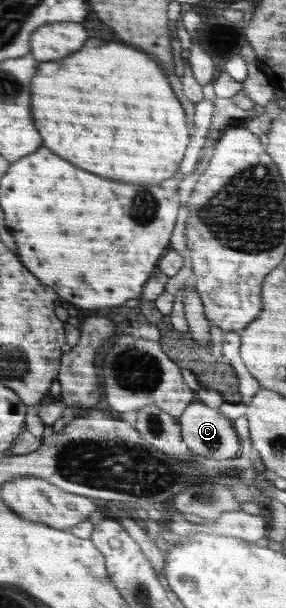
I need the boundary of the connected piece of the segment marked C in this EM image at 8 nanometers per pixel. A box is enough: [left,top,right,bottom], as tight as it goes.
[176,400,240,461]

